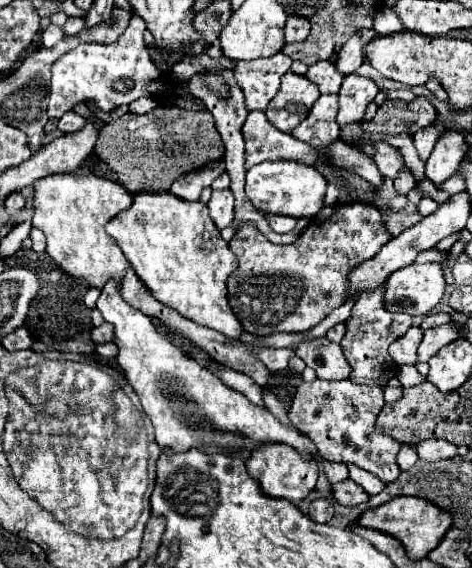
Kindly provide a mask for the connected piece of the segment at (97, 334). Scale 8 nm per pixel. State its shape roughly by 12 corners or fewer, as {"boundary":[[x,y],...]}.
{"boundary":[[102,324],[92,330],[96,344],[110,342],[114,338],[114,328]]}

